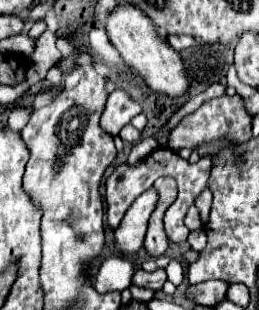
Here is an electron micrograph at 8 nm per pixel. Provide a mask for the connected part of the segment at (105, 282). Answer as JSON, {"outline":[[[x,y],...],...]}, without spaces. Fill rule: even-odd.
{"outline":[[[111,256],[101,264],[95,276],[95,290],[101,294],[115,290],[121,292],[129,288],[131,276],[133,276],[133,264],[123,256]]]}

